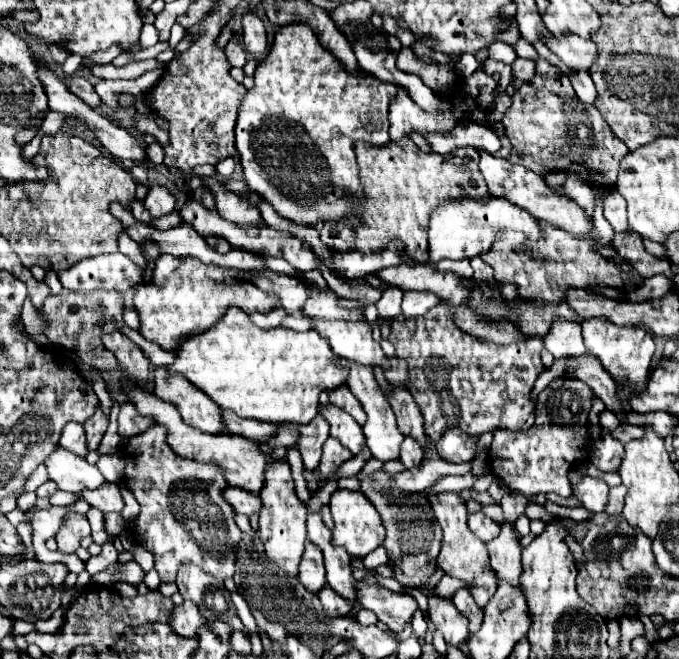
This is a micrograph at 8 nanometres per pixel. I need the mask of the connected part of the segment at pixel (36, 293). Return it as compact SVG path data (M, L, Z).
M34 278L28 282L28 288L30 288L28 296L32 298L32 302L34 302L36 308L38 308L38 304L42 304L42 300L50 294L48 286L44 286L44 282L38 282L38 280L34 280Z

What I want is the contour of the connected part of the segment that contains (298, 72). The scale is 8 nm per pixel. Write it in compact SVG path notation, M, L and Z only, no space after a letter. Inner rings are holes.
M286 24L286 28L280 28L274 34L274 44L268 56L256 66L254 88L246 92L238 112L236 148L248 188L262 194L278 216L296 224L320 226L320 222L340 220L342 214L358 208L350 206L346 198L336 196L336 192L342 190L360 190L354 140L368 140L376 146L390 142L388 104L396 96L396 90L398 88L394 84L382 82L374 76L356 76L346 72L334 54L322 48L310 26Z

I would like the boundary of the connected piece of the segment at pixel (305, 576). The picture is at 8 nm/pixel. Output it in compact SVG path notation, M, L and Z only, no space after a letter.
M306 542L306 550L302 554L300 568L298 568L298 580L310 592L320 592L324 588L324 584L326 584L326 572L324 572L322 552L312 542Z

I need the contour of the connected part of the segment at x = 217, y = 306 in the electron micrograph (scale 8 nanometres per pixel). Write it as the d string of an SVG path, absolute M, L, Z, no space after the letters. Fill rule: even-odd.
M162 254L162 260L156 260L152 282L138 284L136 288L134 308L140 316L138 332L146 340L160 344L166 352L174 352L176 346L186 340L186 336L204 332L224 314L228 308L224 302L224 294L228 292L224 290L226 286L232 286L232 280L226 280L226 276L234 278L236 270L204 264L190 256L176 258L172 254Z

